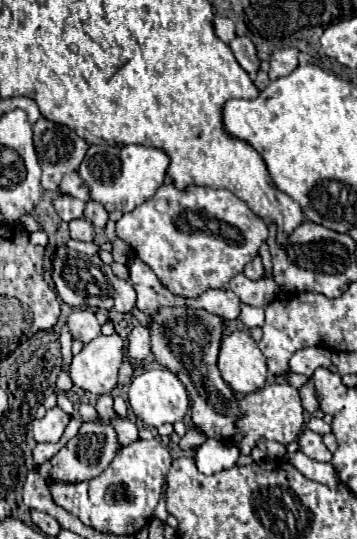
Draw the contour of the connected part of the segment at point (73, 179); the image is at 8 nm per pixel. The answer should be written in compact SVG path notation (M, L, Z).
M78 172L64 176L64 180L60 182L60 192L62 192L62 194L68 194L68 196L74 196L74 198L78 198L78 200L82 200L82 202L90 200L88 188L86 188L84 182L80 180Z

